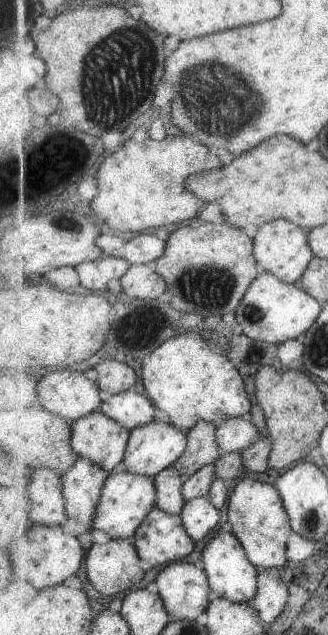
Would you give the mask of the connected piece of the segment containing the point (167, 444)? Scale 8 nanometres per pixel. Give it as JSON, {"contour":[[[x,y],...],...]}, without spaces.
{"contour":[[[151,422],[131,430],[123,465],[128,472],[157,477],[187,450],[187,435],[168,423]]]}

